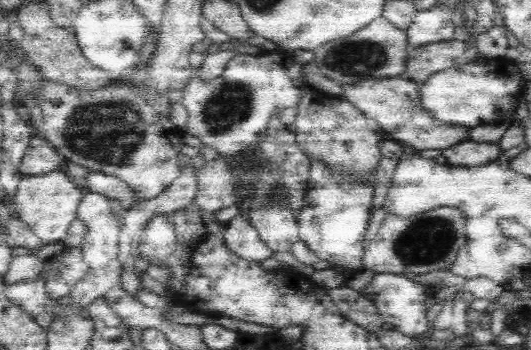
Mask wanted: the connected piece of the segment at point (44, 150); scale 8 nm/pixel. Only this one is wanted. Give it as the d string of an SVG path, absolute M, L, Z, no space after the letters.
M33 135L31 145L25 151L25 157L23 157L23 163L21 163L23 177L49 175L49 173L59 171L59 169L63 169L63 161L55 153L55 147L51 147L45 139Z

